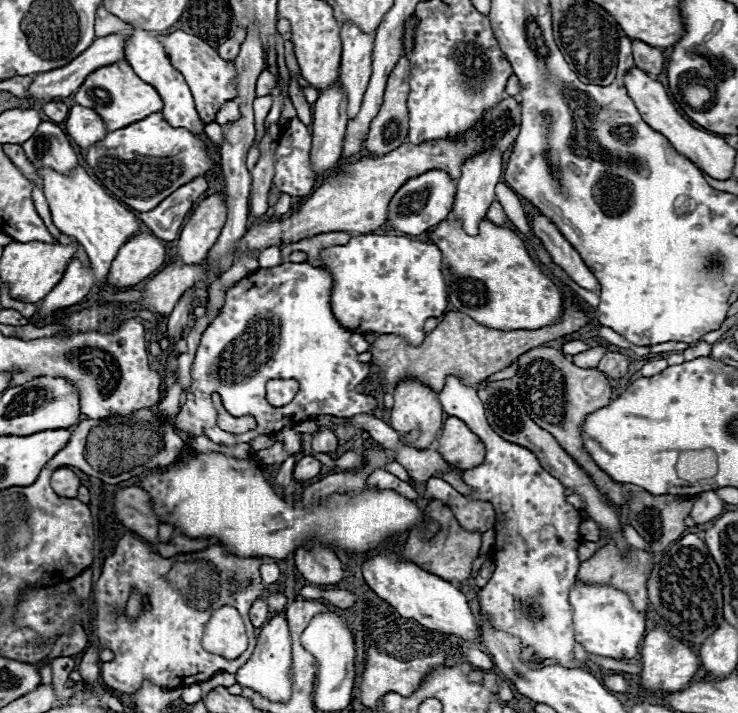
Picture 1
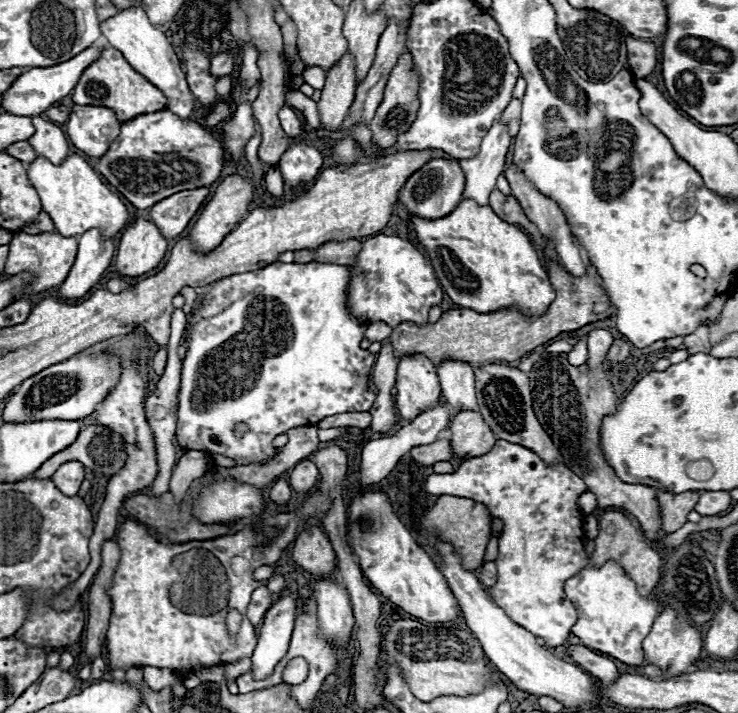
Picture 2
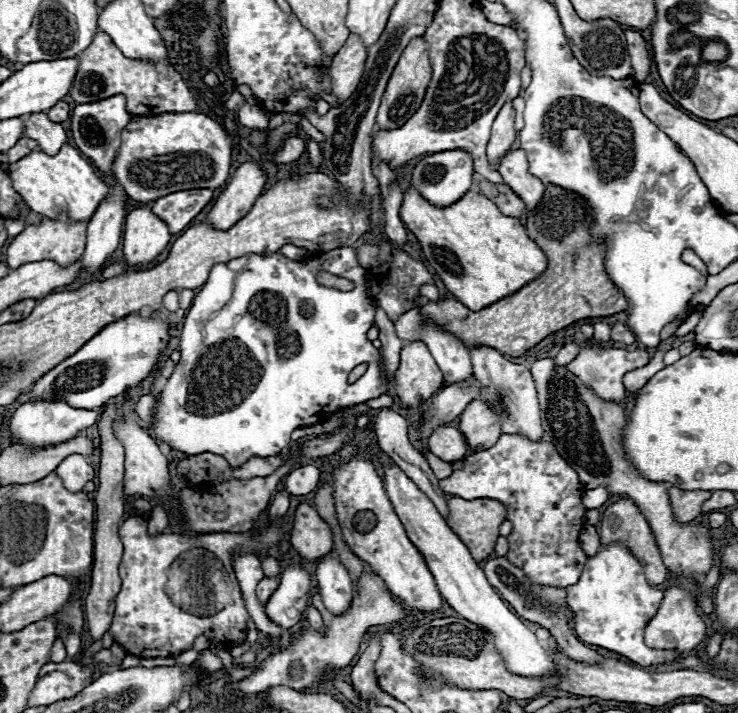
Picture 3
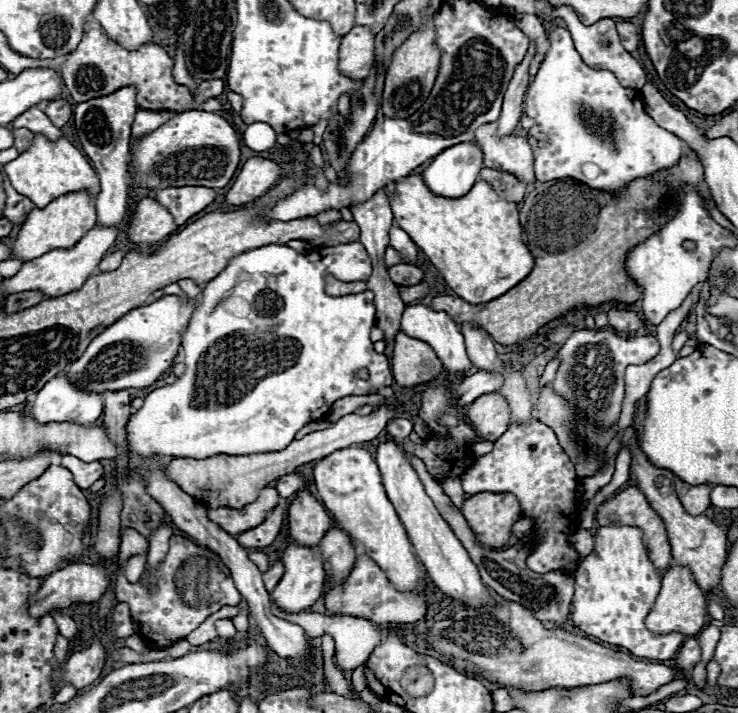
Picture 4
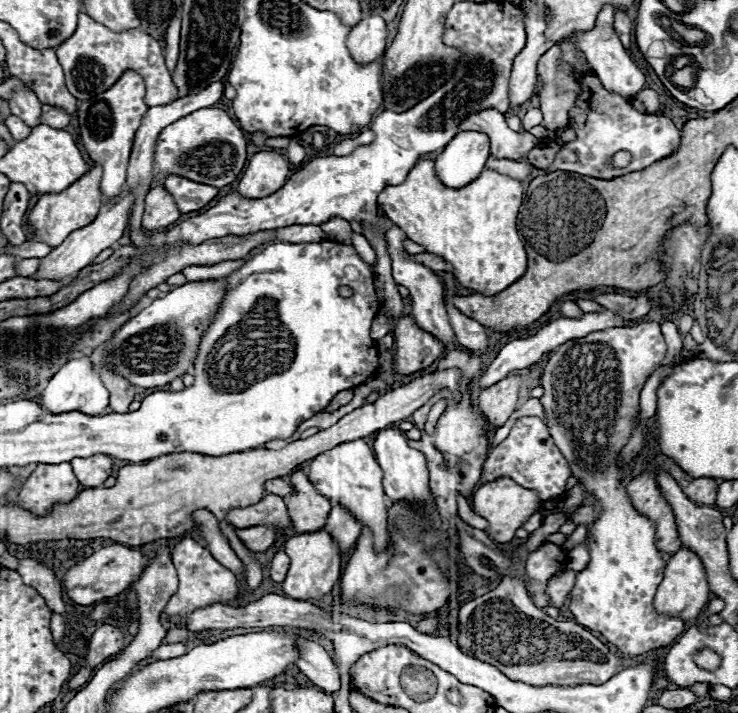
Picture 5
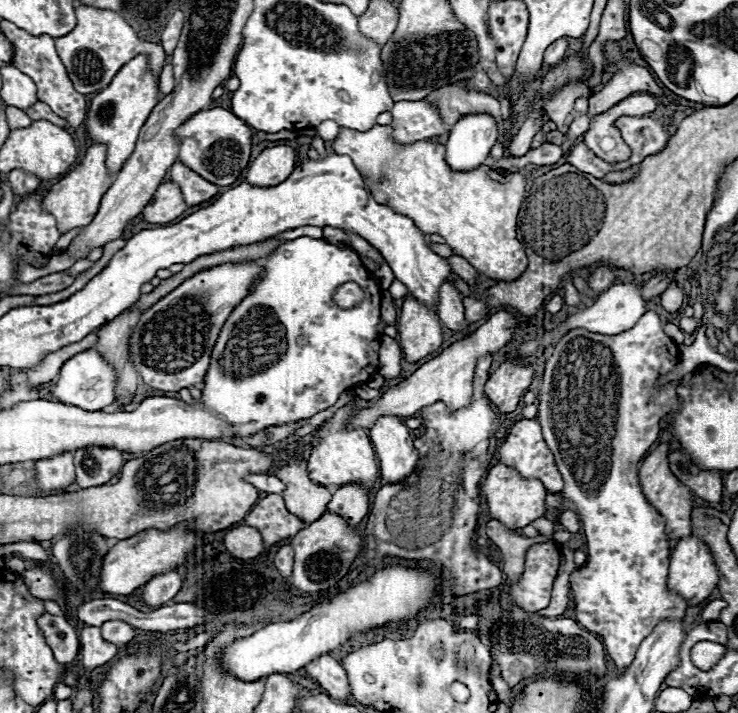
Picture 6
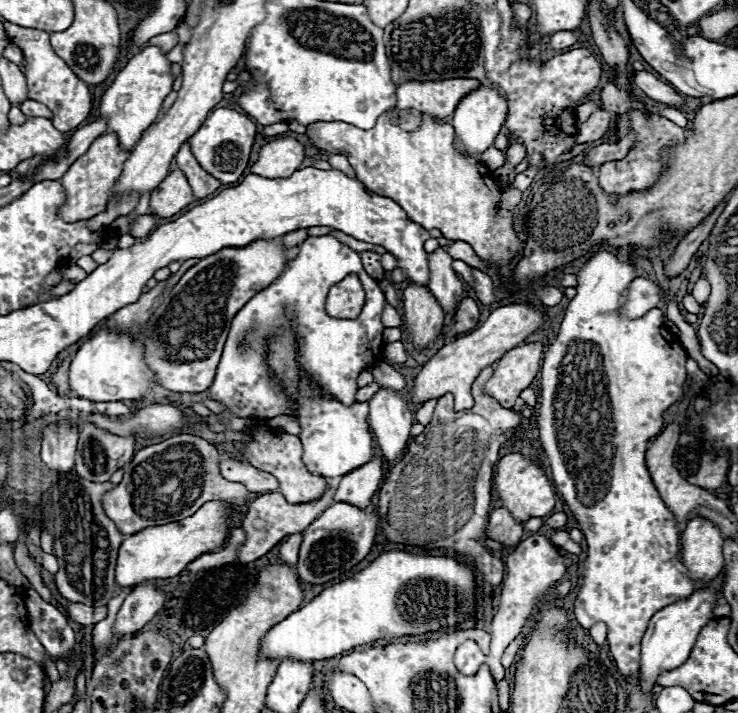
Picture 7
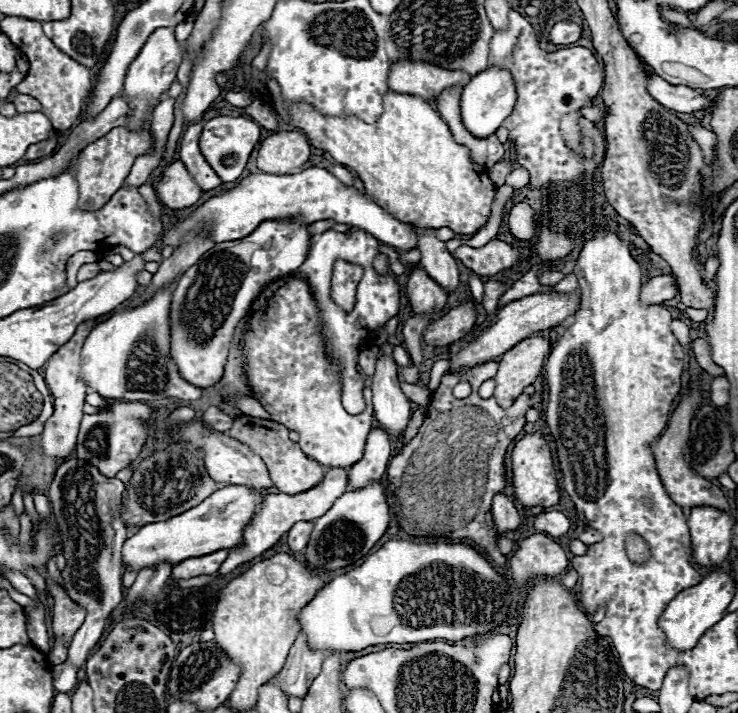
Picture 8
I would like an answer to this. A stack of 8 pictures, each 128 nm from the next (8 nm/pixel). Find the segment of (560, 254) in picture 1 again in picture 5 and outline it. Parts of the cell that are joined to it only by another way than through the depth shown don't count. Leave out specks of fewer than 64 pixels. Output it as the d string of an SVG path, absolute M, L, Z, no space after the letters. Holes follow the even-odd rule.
M482 110L460 124L462 130L484 132L490 138L490 156L506 160L526 160L528 152L540 142L530 132L514 132L508 128L504 114L498 110Z

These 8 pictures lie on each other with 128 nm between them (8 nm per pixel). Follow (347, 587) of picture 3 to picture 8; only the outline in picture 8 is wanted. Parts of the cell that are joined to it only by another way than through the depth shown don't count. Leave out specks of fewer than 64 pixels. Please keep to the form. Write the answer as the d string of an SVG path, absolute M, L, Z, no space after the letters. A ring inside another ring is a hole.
M374 428L368 436L364 458L348 470L348 490L360 490L368 484L378 482L388 468L390 450L392 442L388 434L384 434L380 428Z

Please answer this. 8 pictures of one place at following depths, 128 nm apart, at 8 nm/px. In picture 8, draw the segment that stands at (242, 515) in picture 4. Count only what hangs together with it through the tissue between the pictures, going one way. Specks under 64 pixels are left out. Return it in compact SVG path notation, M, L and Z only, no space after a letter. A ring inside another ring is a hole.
M326 470L324 480L318 486L314 486L312 490L300 492L296 496L288 496L288 494L282 494L282 492L278 492L278 494L266 494L264 500L262 500L260 510L254 514L254 518L244 528L244 540L242 540L242 544L230 550L228 558L222 562L222 566L218 568L218 572L220 574L228 574L238 564L250 562L252 558L256 558L262 552L270 550L280 540L280 536L286 534L296 522L310 522L310 520L320 518L320 514L328 512L332 508L332 504L336 502L336 498L340 498L346 492L346 480L348 480L348 472L346 470Z

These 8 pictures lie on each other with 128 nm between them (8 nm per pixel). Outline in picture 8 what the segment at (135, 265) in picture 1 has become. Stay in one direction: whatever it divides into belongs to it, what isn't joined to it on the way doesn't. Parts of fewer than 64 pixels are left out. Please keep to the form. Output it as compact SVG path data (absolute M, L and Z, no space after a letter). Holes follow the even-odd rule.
M180 160L166 168L166 172L154 184L154 190L160 204L164 204L170 210L188 208L202 196L200 186L196 186L194 178L188 174Z

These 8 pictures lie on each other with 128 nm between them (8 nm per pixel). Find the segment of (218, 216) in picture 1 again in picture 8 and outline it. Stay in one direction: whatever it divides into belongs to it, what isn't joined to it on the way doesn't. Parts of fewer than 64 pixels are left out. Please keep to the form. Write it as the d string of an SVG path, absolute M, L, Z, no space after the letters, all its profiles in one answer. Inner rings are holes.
M276 132L260 144L258 170L268 174L292 174L310 158L310 144L302 132Z

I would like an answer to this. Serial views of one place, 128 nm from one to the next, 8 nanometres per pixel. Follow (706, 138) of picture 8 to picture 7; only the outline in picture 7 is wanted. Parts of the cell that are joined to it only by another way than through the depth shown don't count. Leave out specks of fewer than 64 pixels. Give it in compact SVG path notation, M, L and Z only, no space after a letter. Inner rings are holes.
M666 106L666 108L658 110L656 114L658 114L658 116L664 116L664 118L668 118L668 120L676 122L678 126L682 126L684 130L688 130L688 120L684 118L684 114L682 114L680 110L676 110L676 108L670 108L670 106Z

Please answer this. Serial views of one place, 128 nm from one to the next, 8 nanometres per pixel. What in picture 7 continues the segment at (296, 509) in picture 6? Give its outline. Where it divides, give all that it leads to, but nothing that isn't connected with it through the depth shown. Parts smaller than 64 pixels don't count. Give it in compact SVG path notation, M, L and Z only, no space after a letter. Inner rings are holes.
M268 430L268 432L258 432L250 438L252 438L252 442L246 442L244 448L242 448L242 454L244 454L246 462L250 462L258 470L270 472L274 478L278 478L280 492L284 494L284 498L290 504L306 504L306 502L314 502L314 500L322 498L328 484L326 484L324 478L314 476L306 470L306 466L302 462L302 442L300 442L298 436Z

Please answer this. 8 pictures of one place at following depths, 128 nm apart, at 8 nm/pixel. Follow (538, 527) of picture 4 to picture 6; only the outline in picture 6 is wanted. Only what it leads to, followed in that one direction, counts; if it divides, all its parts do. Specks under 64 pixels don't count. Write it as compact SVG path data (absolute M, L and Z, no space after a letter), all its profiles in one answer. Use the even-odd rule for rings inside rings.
M532 418L532 420L520 420L510 428L508 438L504 440L504 444L498 448L498 464L510 466L514 470L520 472L522 478L536 478L540 480L548 492L556 494L564 488L564 480L562 474L558 472L558 466L554 462L554 456L548 448L548 444L542 438L542 430L540 430L540 420ZM555 541L532 544L526 552L526 570L518 584L512 586L508 598L502 598L502 606L510 606L514 600L514 604L524 610L538 612L546 608L558 566L560 548Z

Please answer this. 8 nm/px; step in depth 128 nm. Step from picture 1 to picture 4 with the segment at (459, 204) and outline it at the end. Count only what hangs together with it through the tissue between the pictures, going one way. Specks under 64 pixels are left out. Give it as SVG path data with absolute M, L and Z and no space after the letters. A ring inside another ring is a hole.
M530 46L526 58L522 60L522 64L516 68L514 72L514 78L510 80L510 86L504 94L504 104L502 104L502 112L500 112L500 118L498 118L498 130L496 134L498 136L508 136L514 132L516 124L518 124L518 118L520 118L520 112L522 112L522 102L524 102L524 94L526 94L526 88L528 88L528 62L534 54L534 46Z

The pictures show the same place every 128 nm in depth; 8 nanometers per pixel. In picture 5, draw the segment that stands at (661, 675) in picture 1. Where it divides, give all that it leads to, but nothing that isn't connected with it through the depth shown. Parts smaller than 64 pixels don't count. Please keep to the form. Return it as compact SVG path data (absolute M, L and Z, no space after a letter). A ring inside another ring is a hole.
M686 548L678 550L674 556L670 556L664 570L664 580L658 586L654 598L656 612L666 618L680 618L682 622L694 622L702 612L702 608L708 604L708 600L710 600L710 590L708 590L708 582L700 558Z

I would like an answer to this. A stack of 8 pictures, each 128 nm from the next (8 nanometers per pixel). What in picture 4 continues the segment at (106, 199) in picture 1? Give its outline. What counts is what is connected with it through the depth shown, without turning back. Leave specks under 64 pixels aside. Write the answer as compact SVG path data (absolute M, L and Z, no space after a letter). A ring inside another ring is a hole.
M36 136L34 144L26 152L22 152L16 160L4 166L4 172L10 178L14 190L30 198L36 204L36 208L44 208L52 200L70 192L88 192L92 198L100 192L100 184L94 168L88 164L82 152L76 150L66 138L60 138L58 142L50 142L44 136Z

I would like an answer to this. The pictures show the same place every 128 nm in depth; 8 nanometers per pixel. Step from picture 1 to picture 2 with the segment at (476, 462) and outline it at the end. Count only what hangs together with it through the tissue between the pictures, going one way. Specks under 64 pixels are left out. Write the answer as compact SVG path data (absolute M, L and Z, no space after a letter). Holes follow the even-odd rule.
M478 412L456 414L450 420L448 428L450 428L450 448L454 458L462 460L478 458L480 454L486 454L492 448L492 442L496 440Z

